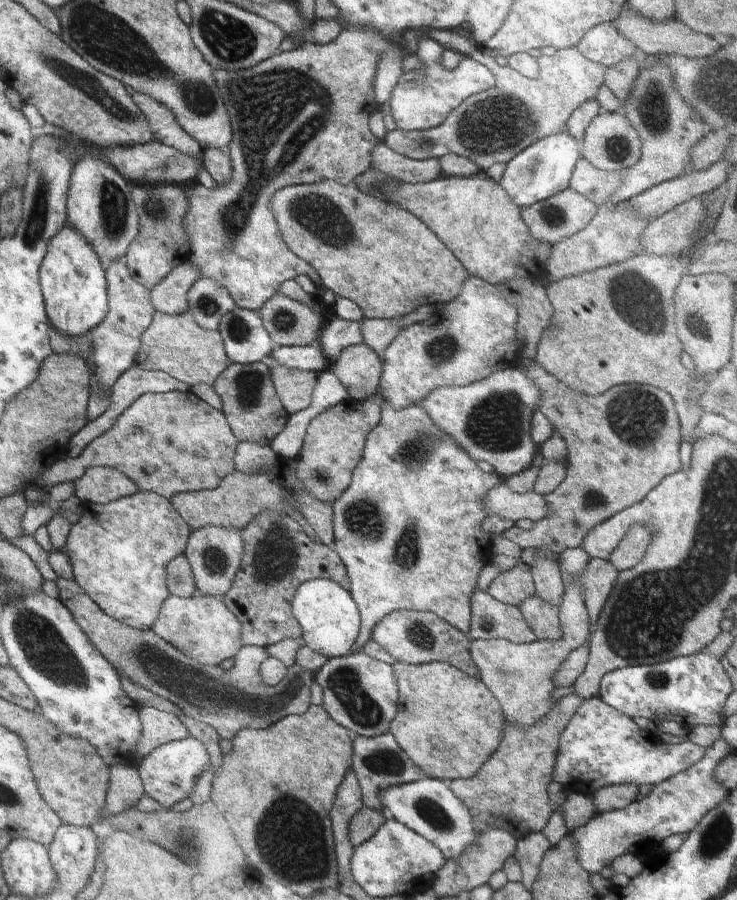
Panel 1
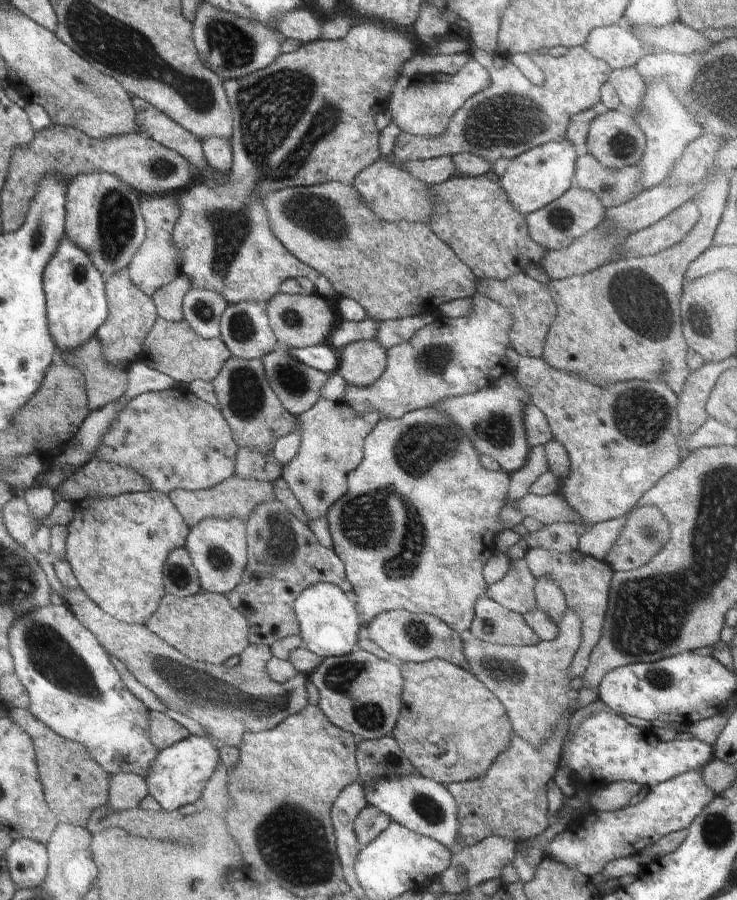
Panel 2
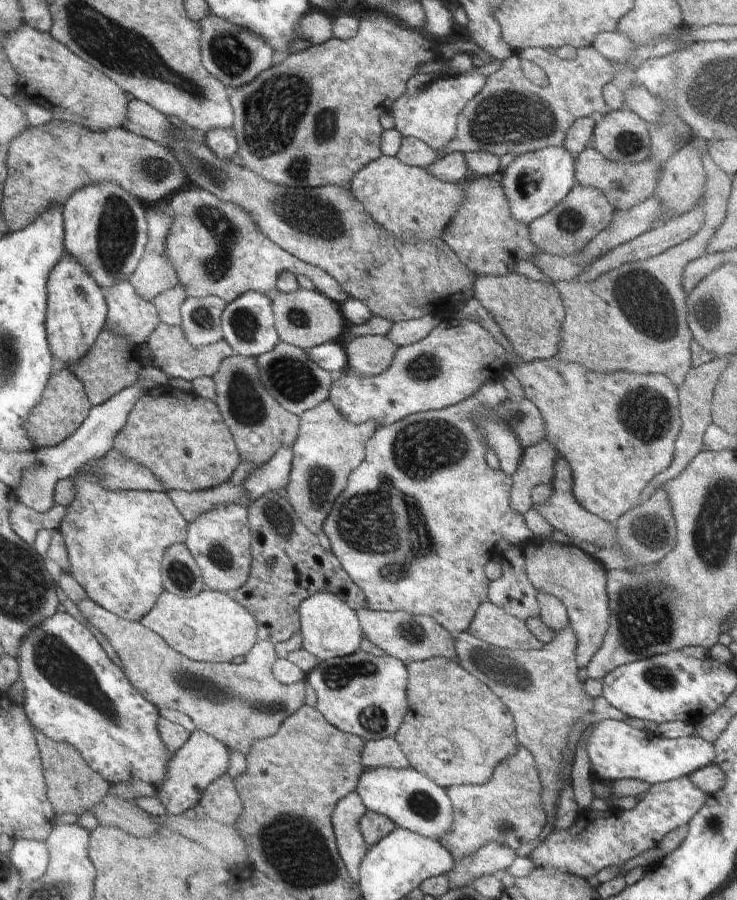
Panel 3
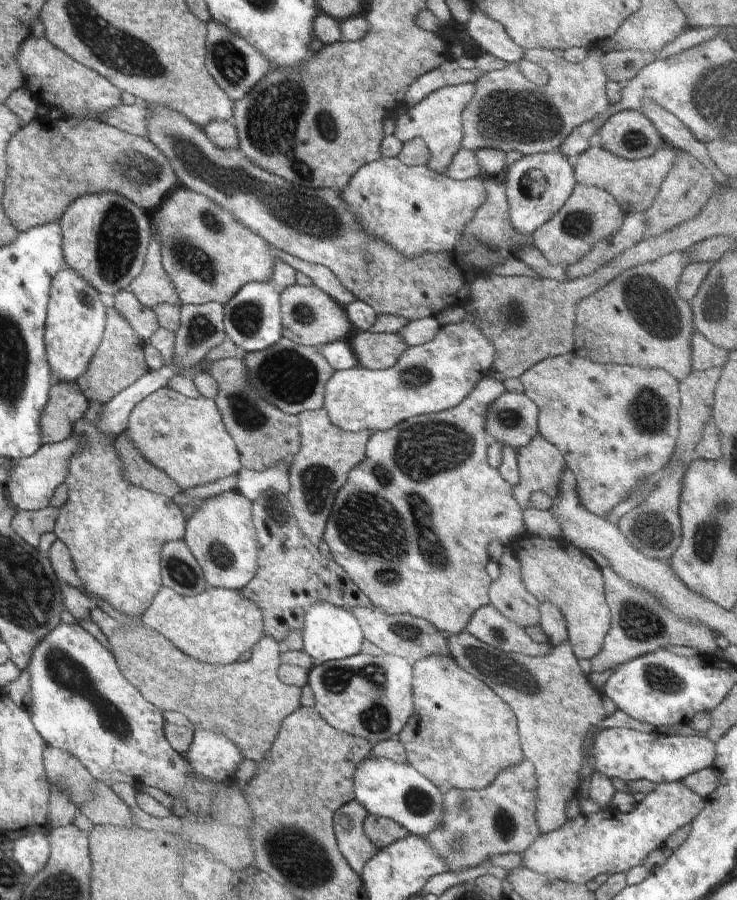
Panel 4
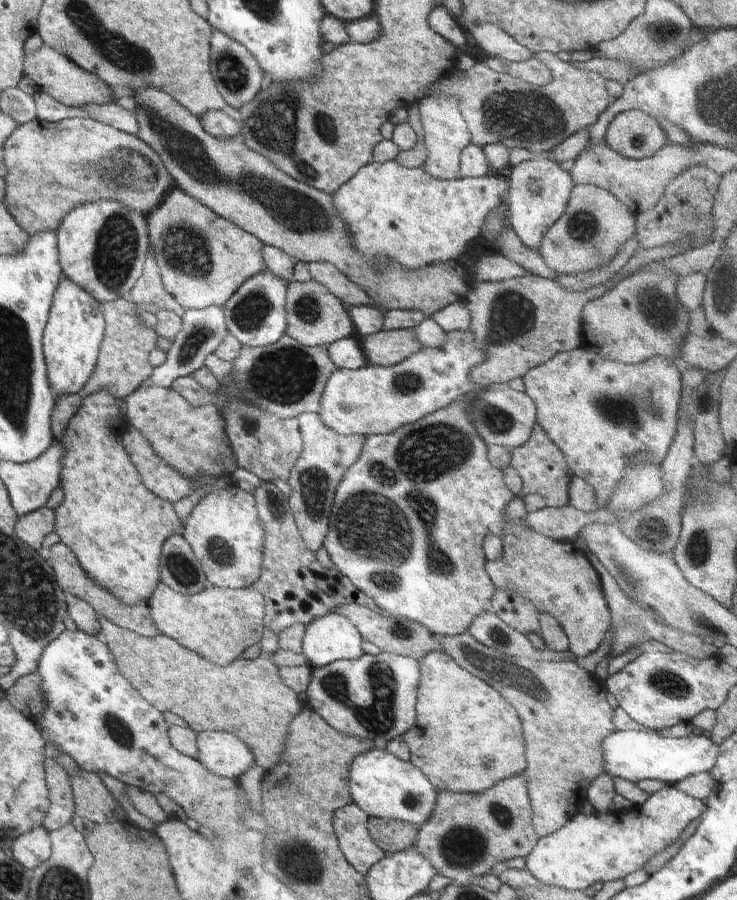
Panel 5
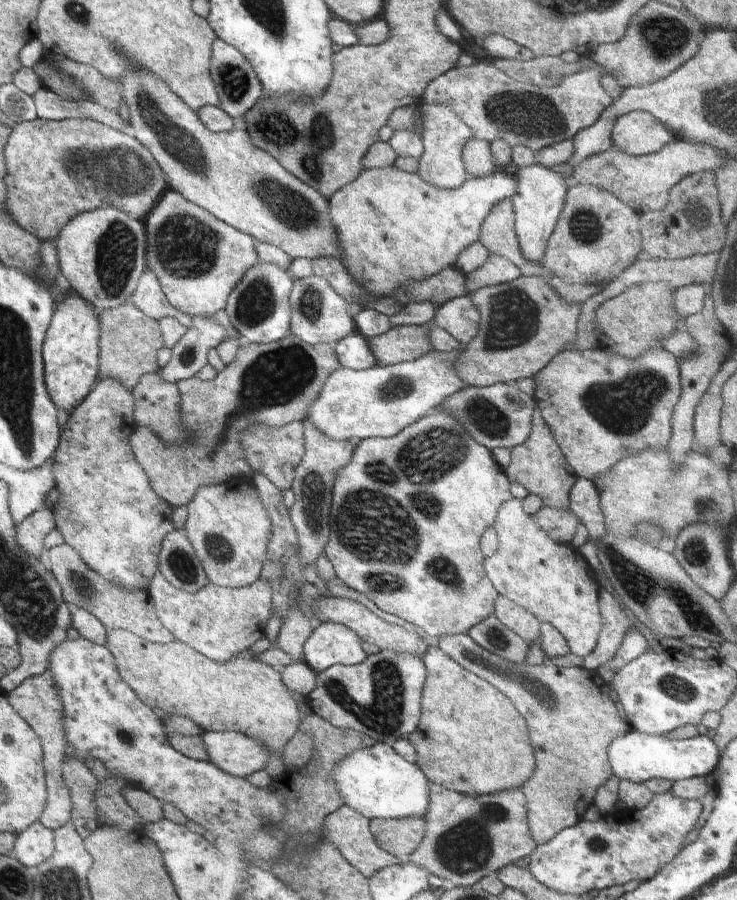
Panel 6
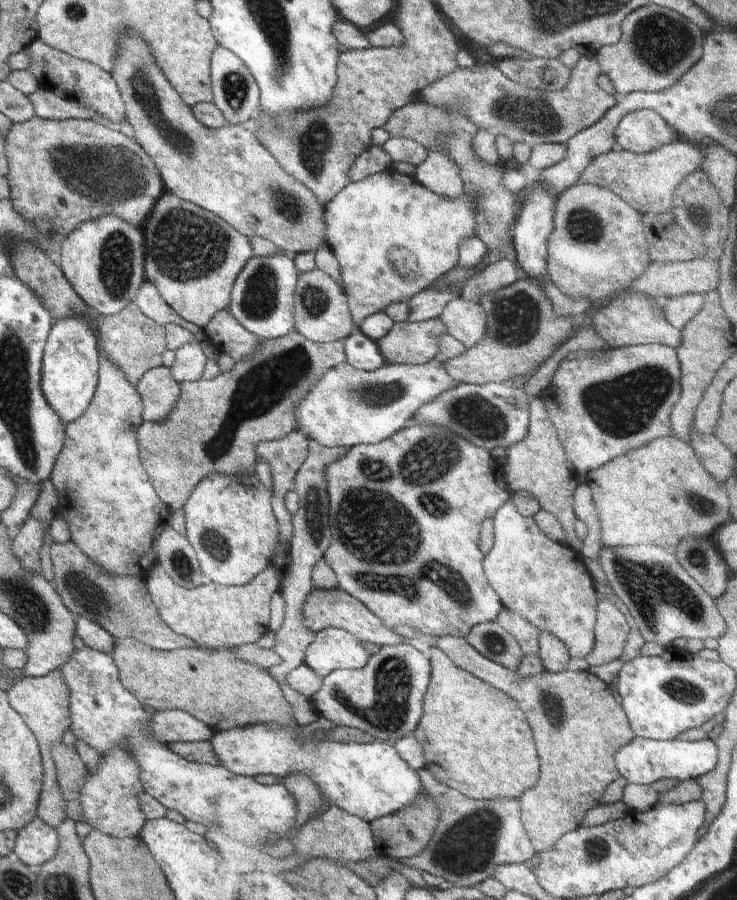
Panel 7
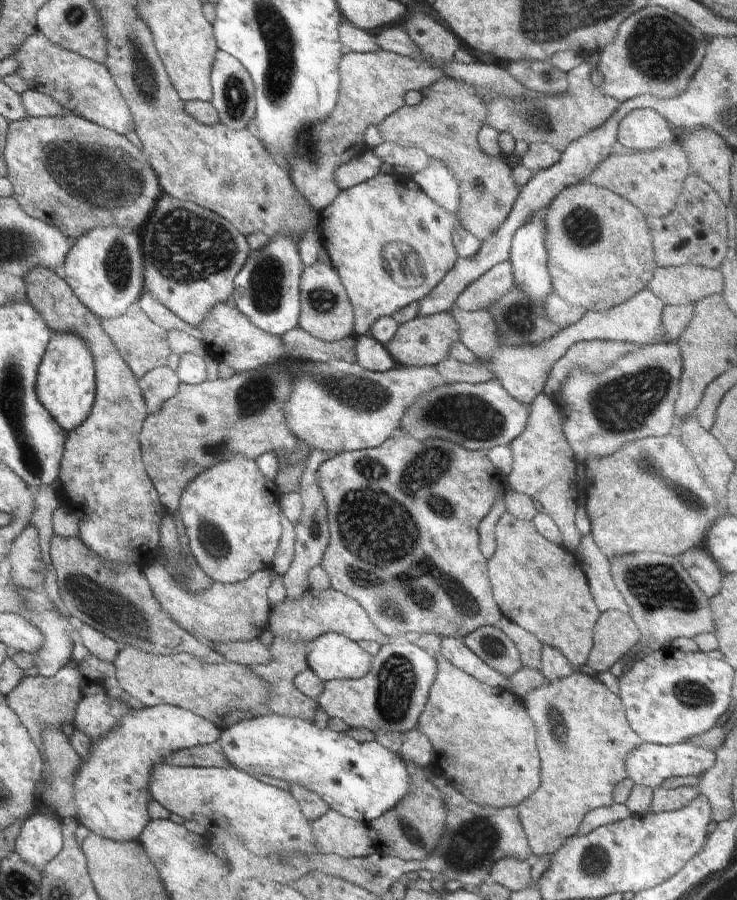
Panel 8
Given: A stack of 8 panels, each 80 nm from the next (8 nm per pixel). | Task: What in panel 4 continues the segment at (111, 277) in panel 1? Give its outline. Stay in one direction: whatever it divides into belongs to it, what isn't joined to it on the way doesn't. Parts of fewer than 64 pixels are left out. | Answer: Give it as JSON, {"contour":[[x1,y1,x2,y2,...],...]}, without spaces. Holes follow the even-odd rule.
{"contour":[[118,291,114,298,115,307,125,316,141,339,148,340,161,327,156,313,145,307,130,291]]}

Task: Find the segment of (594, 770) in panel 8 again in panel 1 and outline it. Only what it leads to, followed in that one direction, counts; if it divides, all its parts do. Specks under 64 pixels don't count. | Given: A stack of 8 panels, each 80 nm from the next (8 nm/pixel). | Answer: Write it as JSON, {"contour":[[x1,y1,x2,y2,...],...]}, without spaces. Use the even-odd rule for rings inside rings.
{"contour":[[580,547,560,552,560,572,565,591,559,606,562,638,536,640,531,643,514,644,504,639,471,639,469,653,479,670,479,679,490,689,500,703,503,715,510,725,531,727,546,716,557,704,552,698,556,690,555,672,566,662,573,650,582,646,590,636,590,622,583,601,579,576,591,559]]}

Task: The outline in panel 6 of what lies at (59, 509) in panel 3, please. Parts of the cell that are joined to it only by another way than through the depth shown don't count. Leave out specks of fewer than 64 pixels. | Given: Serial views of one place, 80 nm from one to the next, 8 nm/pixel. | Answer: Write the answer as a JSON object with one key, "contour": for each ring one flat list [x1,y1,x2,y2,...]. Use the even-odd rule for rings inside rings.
{"contour":[[42,508,16,526,16,543,32,557,39,558,43,552,46,535,56,527,50,508]]}

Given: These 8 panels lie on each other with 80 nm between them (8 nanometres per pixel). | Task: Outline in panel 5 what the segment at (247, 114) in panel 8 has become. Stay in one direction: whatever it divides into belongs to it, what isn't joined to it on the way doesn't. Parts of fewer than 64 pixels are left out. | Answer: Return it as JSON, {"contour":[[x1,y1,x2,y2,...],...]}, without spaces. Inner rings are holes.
{"contour":[[213,29,210,37,211,51,209,69,218,92,233,108,239,110,249,103,264,88,265,80,255,56,243,44,232,40,218,29]]}

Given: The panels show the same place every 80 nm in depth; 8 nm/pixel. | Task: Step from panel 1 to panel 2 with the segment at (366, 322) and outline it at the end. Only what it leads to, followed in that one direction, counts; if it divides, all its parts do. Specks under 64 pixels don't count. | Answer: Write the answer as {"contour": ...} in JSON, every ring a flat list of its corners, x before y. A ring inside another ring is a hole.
{"contour":[[428,311,415,317,401,319,388,319,379,323,379,331,376,340,385,348,395,347,409,341,418,329,436,322,436,313]]}

